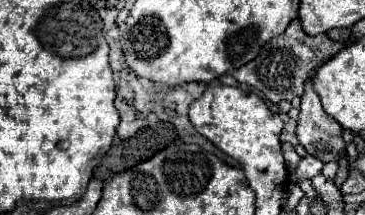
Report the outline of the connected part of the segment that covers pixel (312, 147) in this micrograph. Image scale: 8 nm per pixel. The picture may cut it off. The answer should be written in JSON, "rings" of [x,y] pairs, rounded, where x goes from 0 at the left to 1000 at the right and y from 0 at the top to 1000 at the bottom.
{"rings":[[[868,302],[852,330],[852,358],[841,367],[836,423],[825,442],[825,526],[814,553],[814,637],[819,665],[836,674],[841,712],[874,730],[879,749],[923,749],[934,702],[945,693],[945,656],[934,637],[934,581],[923,563],[907,563],[896,526],[879,498],[879,460],[863,433],[863,340],[879,302]]]}

